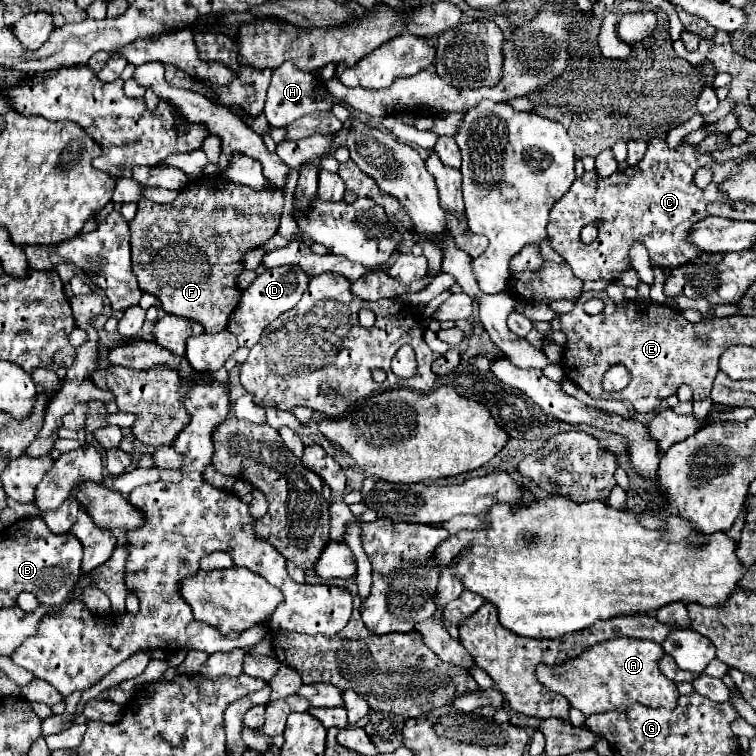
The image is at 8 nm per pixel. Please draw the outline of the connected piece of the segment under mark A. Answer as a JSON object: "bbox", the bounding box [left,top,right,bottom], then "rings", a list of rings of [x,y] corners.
{"bbox":[535,638,679,716],"rings":[[[613,638],[613,640],[605,640],[599,644],[593,644],[591,650],[587,648],[583,654],[579,654],[573,660],[567,660],[563,664],[539,664],[535,674],[537,680],[547,688],[553,690],[561,696],[565,696],[569,700],[569,704],[577,710],[581,710],[585,716],[595,714],[595,712],[609,712],[609,710],[621,710],[623,708],[623,700],[627,696],[633,698],[633,702],[649,706],[649,708],[675,708],[675,700],[679,698],[677,686],[675,682],[667,680],[657,666],[659,654],[663,654],[663,648],[655,642],[649,640],[631,640],[631,638]]]}

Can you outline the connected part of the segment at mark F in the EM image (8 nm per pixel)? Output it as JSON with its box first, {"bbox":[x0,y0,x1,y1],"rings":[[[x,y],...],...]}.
{"bbox":[129,176,283,334],"rings":[[[203,176],[203,180],[189,182],[185,192],[181,192],[173,204],[157,204],[142,199],[135,217],[129,222],[133,274],[137,276],[141,290],[147,290],[159,298],[165,312],[193,318],[201,322],[209,334],[225,330],[229,314],[241,298],[235,282],[243,270],[243,254],[251,248],[259,248],[277,232],[281,212],[283,194],[279,190],[265,190],[259,194],[247,186],[231,184],[221,176]]]}

